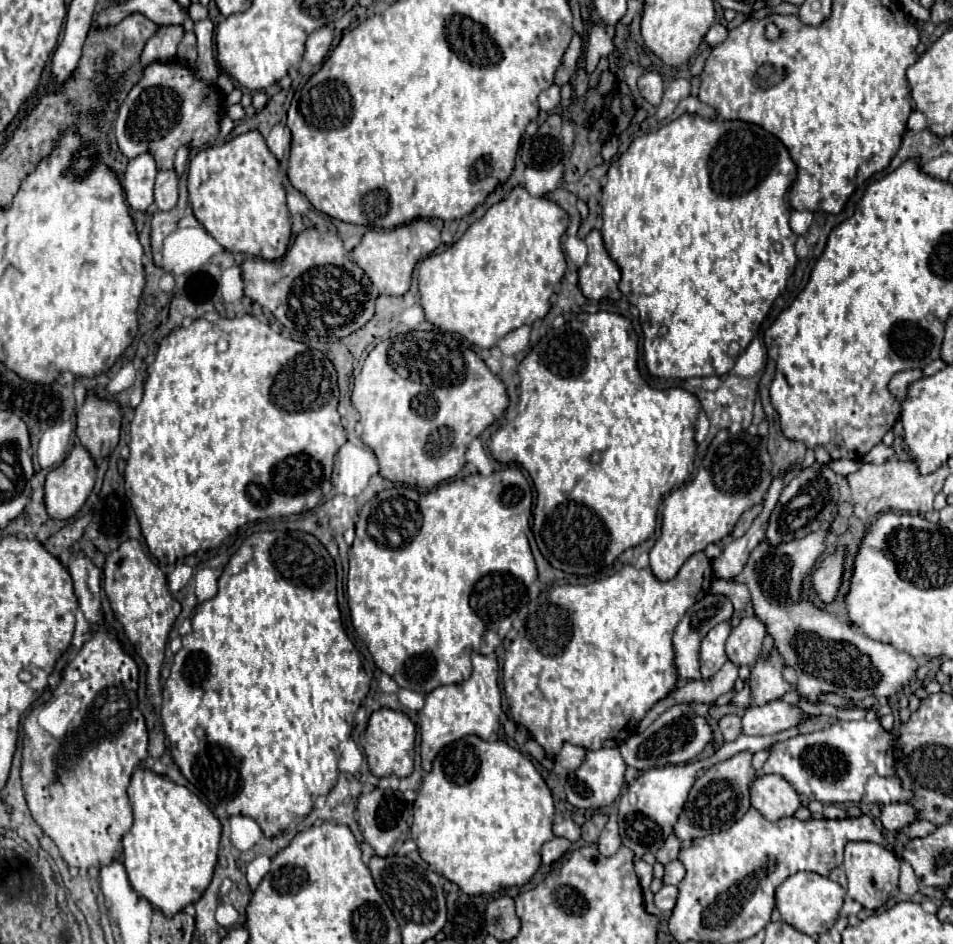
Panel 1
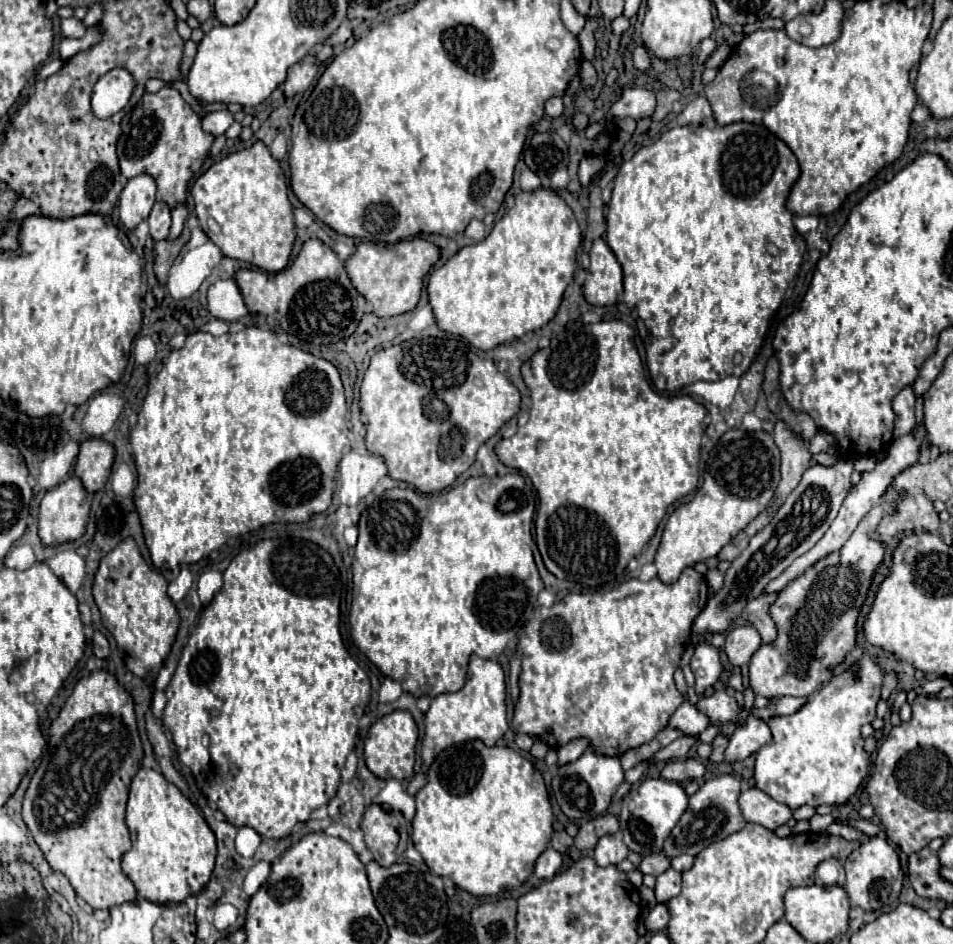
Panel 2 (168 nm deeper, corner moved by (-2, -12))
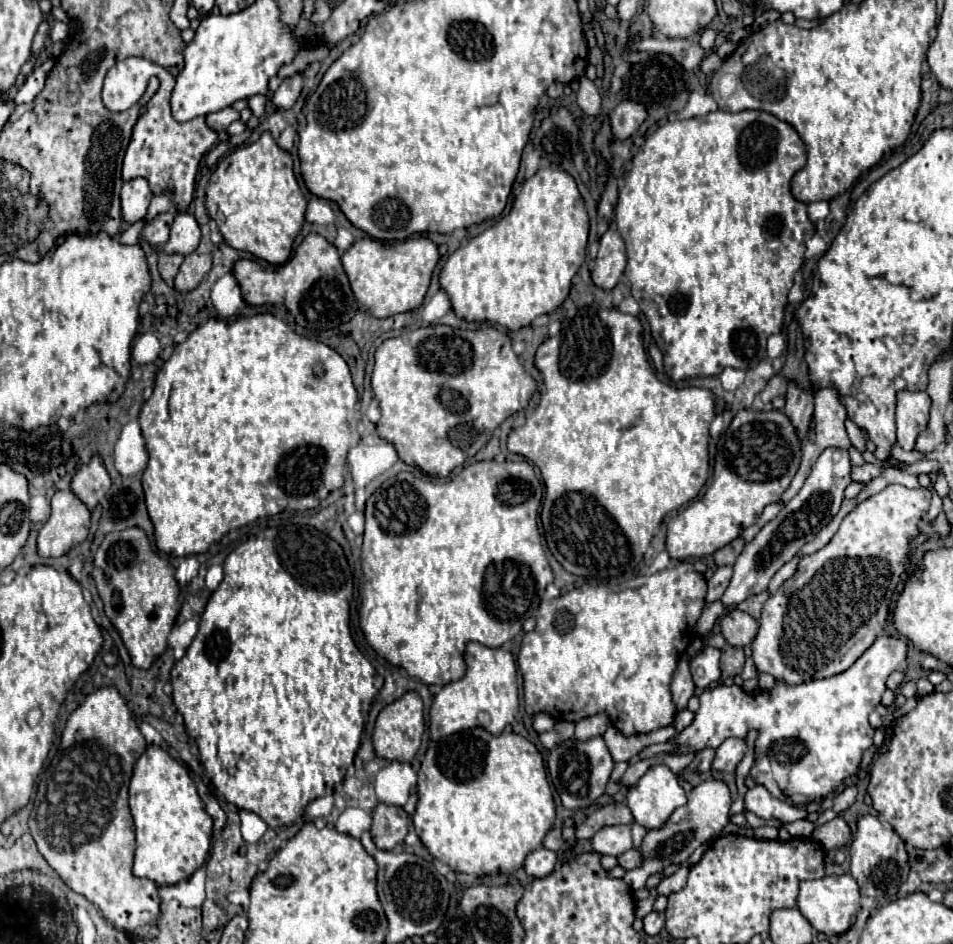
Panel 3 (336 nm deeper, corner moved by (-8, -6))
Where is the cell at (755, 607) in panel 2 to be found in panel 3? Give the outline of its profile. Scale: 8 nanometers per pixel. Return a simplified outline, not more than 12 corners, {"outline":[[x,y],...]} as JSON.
{"outline":[[769,591],[745,599],[735,609],[751,613],[759,621]]}

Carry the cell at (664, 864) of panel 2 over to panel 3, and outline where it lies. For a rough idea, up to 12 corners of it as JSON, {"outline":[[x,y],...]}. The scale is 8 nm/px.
{"outline":[[629,849],[619,857],[625,869],[637,869],[643,855],[637,849]]}

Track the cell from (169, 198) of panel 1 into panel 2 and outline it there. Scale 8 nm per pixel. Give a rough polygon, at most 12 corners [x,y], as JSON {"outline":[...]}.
{"outline":[[155,203],[147,217],[151,237],[161,241],[169,235],[171,211]]}

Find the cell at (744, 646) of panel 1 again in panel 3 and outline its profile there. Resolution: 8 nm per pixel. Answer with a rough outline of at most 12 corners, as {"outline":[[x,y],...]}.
{"outline":[[733,609],[721,619],[731,647],[751,645],[759,623]]}

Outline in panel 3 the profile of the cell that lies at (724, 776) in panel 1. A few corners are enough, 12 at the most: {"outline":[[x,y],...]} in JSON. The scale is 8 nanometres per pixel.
{"outline":[[723,781],[699,783],[687,805],[643,839],[635,891],[667,863],[685,861],[731,823]]}

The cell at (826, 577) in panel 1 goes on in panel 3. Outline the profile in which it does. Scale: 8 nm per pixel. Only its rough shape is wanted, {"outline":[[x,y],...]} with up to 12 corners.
{"outline":[[887,485],[763,605],[757,671],[849,669],[931,491]]}

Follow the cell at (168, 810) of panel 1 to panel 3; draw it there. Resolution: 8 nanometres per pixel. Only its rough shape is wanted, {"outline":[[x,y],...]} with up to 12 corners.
{"outline":[[149,745],[129,785],[135,877],[175,885],[213,819],[189,771]]}

